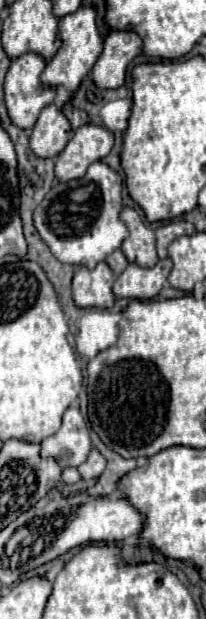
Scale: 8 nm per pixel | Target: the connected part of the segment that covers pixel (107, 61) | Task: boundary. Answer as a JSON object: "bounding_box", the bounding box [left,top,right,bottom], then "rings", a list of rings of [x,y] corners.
{"bounding_box":[92,31,142,89],"rings":[[[112,31],[104,41],[104,51],[92,67],[92,79],[98,87],[118,89],[124,85],[126,67],[142,51],[142,39],[132,31]]]}

